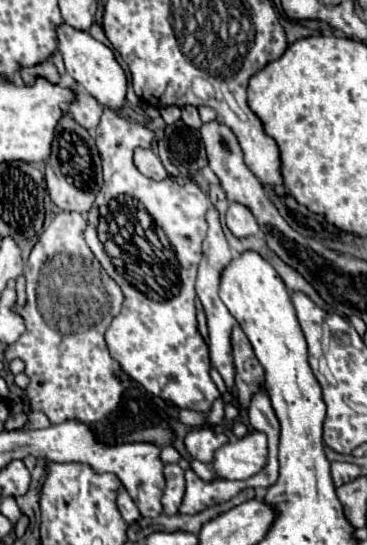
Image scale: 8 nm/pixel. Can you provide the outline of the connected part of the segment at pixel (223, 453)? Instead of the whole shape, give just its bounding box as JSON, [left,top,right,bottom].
[215,432,267,480]

